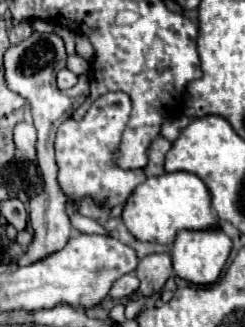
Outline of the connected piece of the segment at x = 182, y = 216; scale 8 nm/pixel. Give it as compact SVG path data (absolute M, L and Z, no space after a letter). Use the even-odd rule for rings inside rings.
M171 172L147 178L127 198L121 214L125 226L137 240L173 244L181 230L213 230L219 228L219 218L211 208L211 192L205 182L189 172Z

